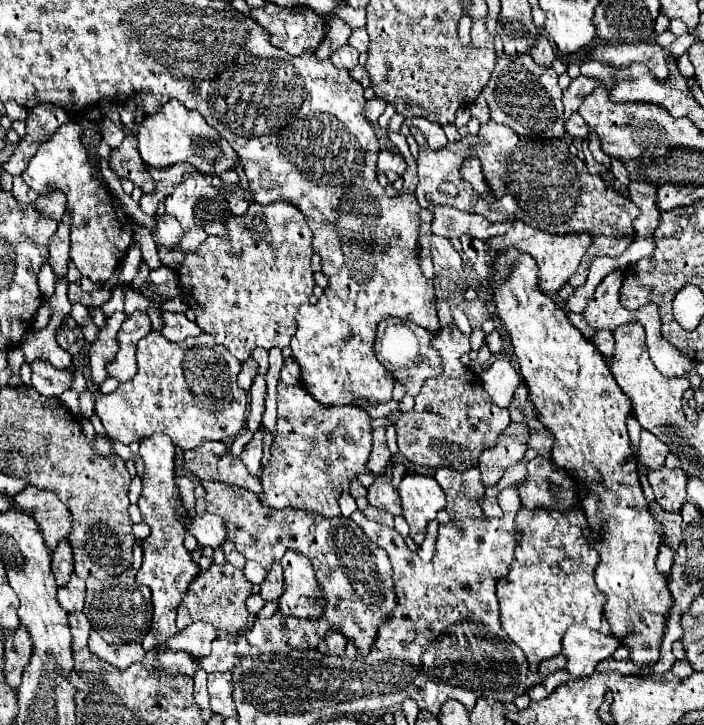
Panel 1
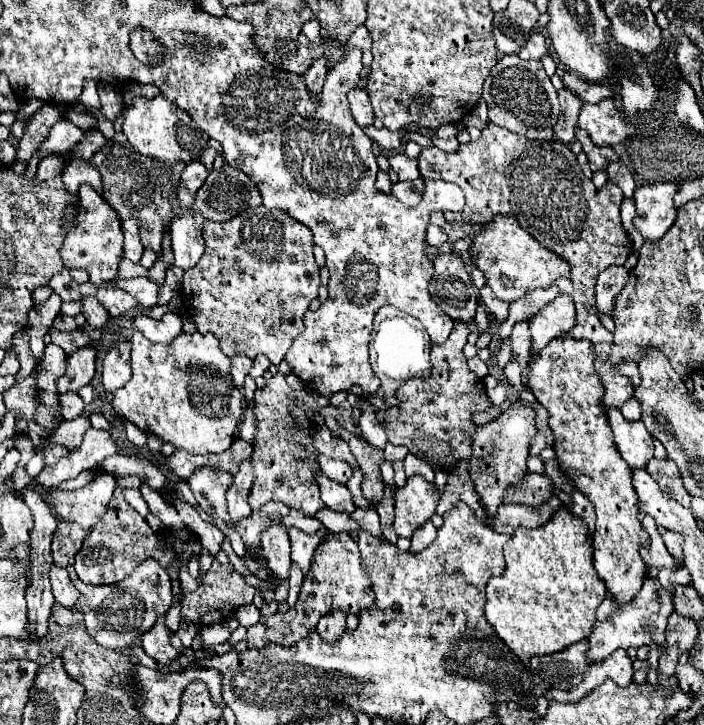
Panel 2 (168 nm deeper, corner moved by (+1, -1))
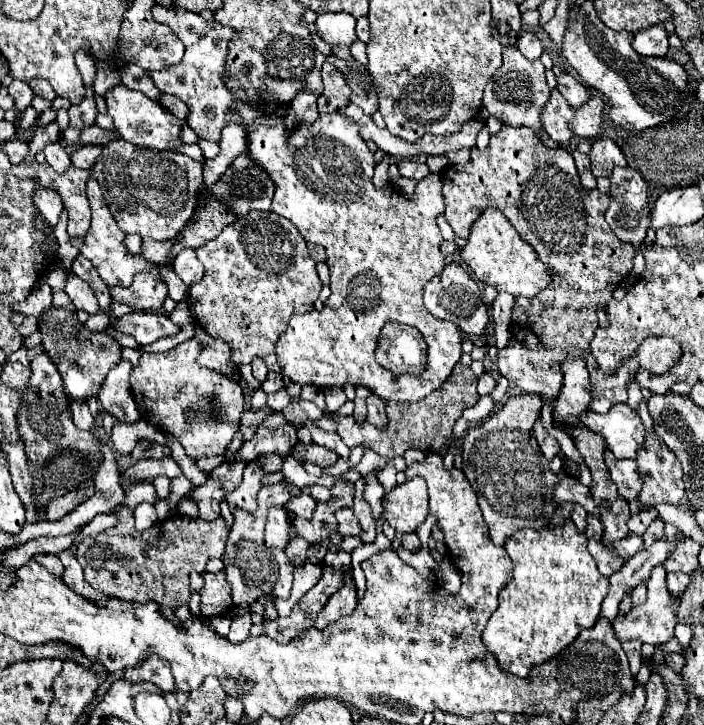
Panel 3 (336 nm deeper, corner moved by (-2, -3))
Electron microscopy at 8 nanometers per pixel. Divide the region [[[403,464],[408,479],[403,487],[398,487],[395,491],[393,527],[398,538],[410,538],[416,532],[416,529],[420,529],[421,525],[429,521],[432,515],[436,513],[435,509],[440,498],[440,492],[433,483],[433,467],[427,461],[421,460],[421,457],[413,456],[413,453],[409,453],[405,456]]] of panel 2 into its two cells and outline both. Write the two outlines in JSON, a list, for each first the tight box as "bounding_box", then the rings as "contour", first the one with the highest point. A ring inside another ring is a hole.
[{"bounding_box":[403,453,434,482],"contour":[[[413,453],[407,454],[403,460],[405,474],[407,476],[421,475],[427,482],[434,481],[434,470],[429,463],[421,460],[421,457],[413,456]]]},{"bounding_box":[393,475,440,538],"contour":[[[421,475],[408,476],[403,487],[398,487],[394,495],[395,517],[393,527],[398,538],[410,538],[416,529],[429,521],[435,509],[440,492],[433,482],[427,482]]]}]

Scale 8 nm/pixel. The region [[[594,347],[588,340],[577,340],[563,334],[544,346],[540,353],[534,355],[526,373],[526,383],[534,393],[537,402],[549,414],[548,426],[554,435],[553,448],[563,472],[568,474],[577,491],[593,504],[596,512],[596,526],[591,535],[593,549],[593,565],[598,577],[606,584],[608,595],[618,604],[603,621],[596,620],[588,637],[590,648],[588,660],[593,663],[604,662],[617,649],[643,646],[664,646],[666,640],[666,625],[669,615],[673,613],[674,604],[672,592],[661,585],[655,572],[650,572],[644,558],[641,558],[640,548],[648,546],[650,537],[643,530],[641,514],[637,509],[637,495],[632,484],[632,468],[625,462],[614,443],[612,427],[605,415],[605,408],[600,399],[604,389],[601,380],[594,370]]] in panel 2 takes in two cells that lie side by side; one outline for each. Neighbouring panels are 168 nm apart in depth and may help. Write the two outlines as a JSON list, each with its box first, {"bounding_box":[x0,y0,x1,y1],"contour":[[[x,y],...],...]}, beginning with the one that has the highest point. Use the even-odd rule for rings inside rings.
[{"bounding_box":[526,334,650,608],"contour":[[[563,334],[544,346],[540,353],[534,355],[526,373],[526,383],[534,393],[537,402],[549,414],[548,426],[554,435],[553,448],[563,472],[568,474],[577,491],[593,504],[596,512],[596,526],[591,535],[593,549],[593,565],[598,577],[606,584],[608,595],[613,597],[618,608],[633,600],[644,584],[645,576],[650,570],[641,558],[640,548],[648,546],[650,537],[643,530],[641,514],[637,509],[637,495],[632,484],[632,468],[625,462],[614,443],[612,427],[605,415],[605,408],[600,399],[604,389],[601,380],[594,370],[594,347],[588,340],[577,340]]]},{"bounding_box":[586,572,673,663],"contour":[[[649,572],[648,576],[645,576],[641,590],[633,600],[629,601],[629,604],[611,611],[603,621],[595,621],[592,633],[588,637],[590,644],[586,654],[588,660],[593,663],[604,662],[619,648],[626,650],[628,647],[663,647],[666,640],[667,620],[673,610],[672,592],[667,592],[667,589],[661,585],[655,572]]]}]

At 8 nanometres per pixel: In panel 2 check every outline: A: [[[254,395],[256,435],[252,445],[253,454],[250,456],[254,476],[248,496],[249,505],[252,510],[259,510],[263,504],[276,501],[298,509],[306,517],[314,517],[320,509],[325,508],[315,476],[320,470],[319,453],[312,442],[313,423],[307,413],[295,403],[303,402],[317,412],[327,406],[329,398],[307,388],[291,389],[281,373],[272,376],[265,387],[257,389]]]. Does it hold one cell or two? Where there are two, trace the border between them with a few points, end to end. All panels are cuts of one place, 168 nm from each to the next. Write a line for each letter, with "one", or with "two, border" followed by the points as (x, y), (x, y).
A: one

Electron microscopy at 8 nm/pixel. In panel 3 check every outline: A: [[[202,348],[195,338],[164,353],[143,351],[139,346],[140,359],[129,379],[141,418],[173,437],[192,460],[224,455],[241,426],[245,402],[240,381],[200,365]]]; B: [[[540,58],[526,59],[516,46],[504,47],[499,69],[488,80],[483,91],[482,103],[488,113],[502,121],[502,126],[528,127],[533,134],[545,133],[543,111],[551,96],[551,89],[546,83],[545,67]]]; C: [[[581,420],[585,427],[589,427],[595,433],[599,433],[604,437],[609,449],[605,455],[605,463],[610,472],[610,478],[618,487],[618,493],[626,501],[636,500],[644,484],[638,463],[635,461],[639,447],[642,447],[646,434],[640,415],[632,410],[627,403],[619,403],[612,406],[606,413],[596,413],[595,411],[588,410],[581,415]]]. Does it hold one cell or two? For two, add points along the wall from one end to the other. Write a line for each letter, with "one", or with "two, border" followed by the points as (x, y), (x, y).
A: one
B: one
C: two, border (609, 451), (618, 459), (631, 458), (634, 460)

